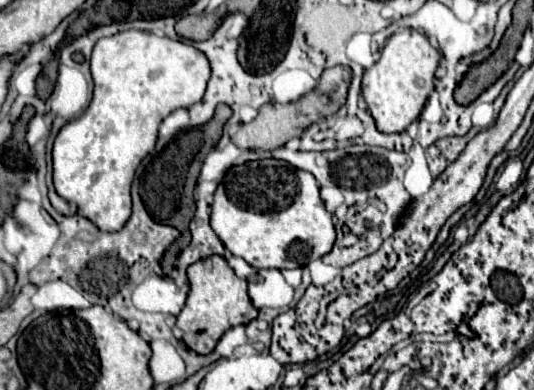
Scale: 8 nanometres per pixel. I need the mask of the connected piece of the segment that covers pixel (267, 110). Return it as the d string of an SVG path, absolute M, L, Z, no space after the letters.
M333 66L327 68L323 72L323 76L319 78L319 84L313 92L305 94L303 98L299 98L297 102L289 102L289 104L263 104L259 108L259 116L249 122L249 124L241 124L243 130L237 130L231 140L235 146L239 148L261 148L261 150L275 150L279 146L283 146L287 140L297 138L305 132L307 126L311 126L315 120L325 118L335 114L347 100L347 90L349 90L349 82L351 82L351 68L347 66Z

